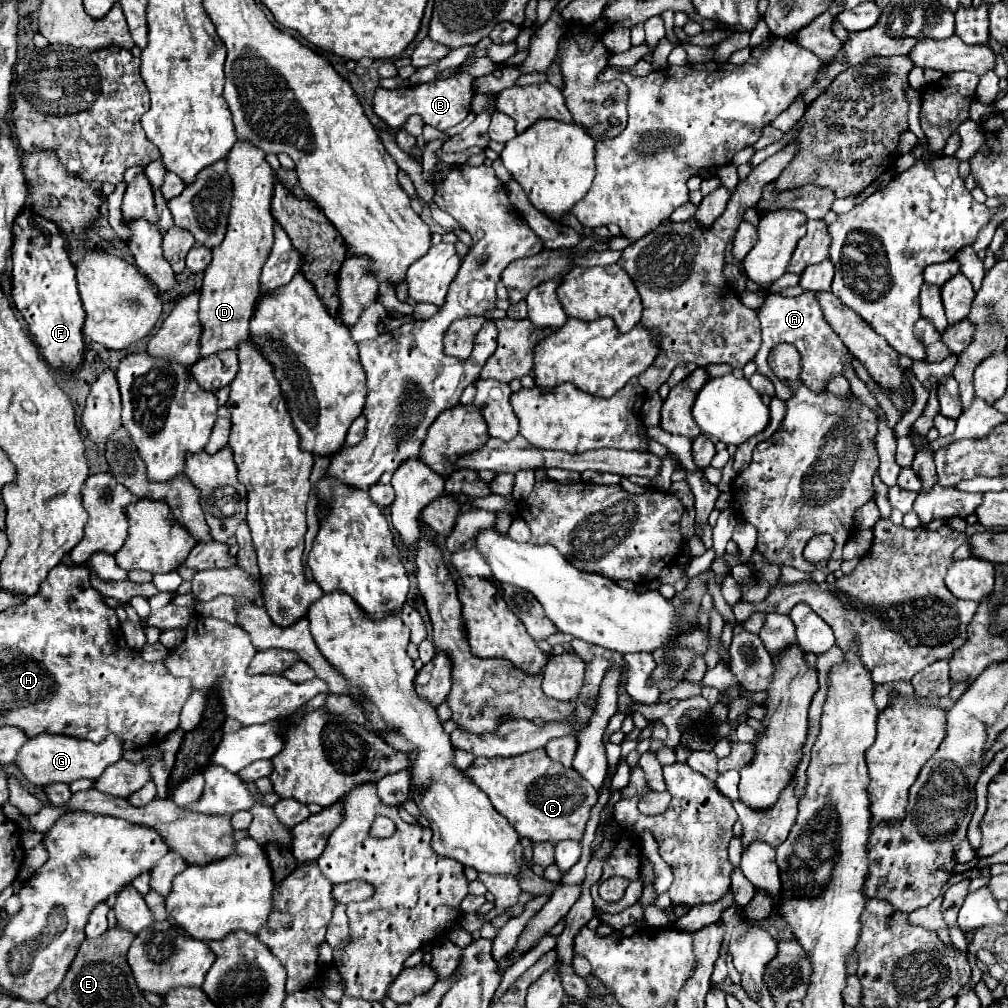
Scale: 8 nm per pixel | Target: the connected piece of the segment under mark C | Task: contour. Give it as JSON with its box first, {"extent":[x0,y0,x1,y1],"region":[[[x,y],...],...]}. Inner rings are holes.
{"extent":[465,748,599,844],"region":[[[545,748],[529,750],[511,758],[477,758],[475,764],[465,772],[491,800],[493,808],[503,814],[515,832],[521,838],[529,838],[531,842],[551,842],[557,844],[561,840],[581,840],[585,826],[591,818],[591,808],[597,804],[599,790],[593,788],[579,772],[573,768],[565,768],[561,762],[555,762],[547,756]]]}

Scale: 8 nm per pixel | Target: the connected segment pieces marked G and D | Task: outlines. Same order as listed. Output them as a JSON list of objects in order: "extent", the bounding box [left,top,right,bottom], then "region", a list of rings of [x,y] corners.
[{"extent":[15,734,123,788],"region":[[[41,734],[37,738],[29,738],[25,746],[21,746],[15,764],[31,784],[43,788],[53,782],[71,784],[77,778],[97,780],[105,772],[105,760],[109,760],[107,766],[111,766],[117,760],[121,760],[121,756],[123,756],[123,746],[117,736],[109,736],[103,742],[95,744],[91,740],[77,740],[73,736],[63,736],[63,734]]]},{"extent":[199,140,275,356],"region":[[[237,140],[231,152],[227,154],[227,174],[233,182],[233,198],[231,198],[231,210],[227,216],[227,234],[219,246],[215,246],[213,260],[205,270],[203,288],[201,288],[201,310],[199,318],[203,324],[201,334],[201,356],[217,354],[221,350],[235,350],[239,342],[249,336],[249,318],[253,316],[255,302],[259,298],[259,276],[261,266],[265,264],[271,246],[273,246],[273,214],[271,214],[271,198],[273,198],[273,186],[275,186],[275,170],[265,160],[265,152],[253,146],[251,142]]]}]

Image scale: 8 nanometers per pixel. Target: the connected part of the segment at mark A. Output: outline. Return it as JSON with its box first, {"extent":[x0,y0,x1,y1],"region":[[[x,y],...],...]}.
{"extent":[755,292,851,400],"region":[[[803,292],[797,298],[785,298],[779,294],[769,294],[765,304],[759,308],[759,320],[761,320],[761,330],[763,330],[763,344],[761,344],[759,354],[755,356],[757,370],[761,374],[765,374],[767,378],[771,378],[771,382],[775,384],[775,394],[781,400],[789,400],[791,390],[787,388],[785,382],[781,382],[777,376],[773,376],[773,370],[767,362],[769,352],[773,350],[773,346],[777,346],[777,342],[791,342],[797,348],[797,352],[801,354],[799,380],[803,380],[803,384],[815,392],[825,390],[829,376],[831,374],[843,374],[843,368],[847,364],[851,364],[851,352],[847,350],[847,346],[841,342],[841,338],[831,330],[831,326],[823,318],[823,312],[821,312],[821,306],[817,302],[815,292]]]}

